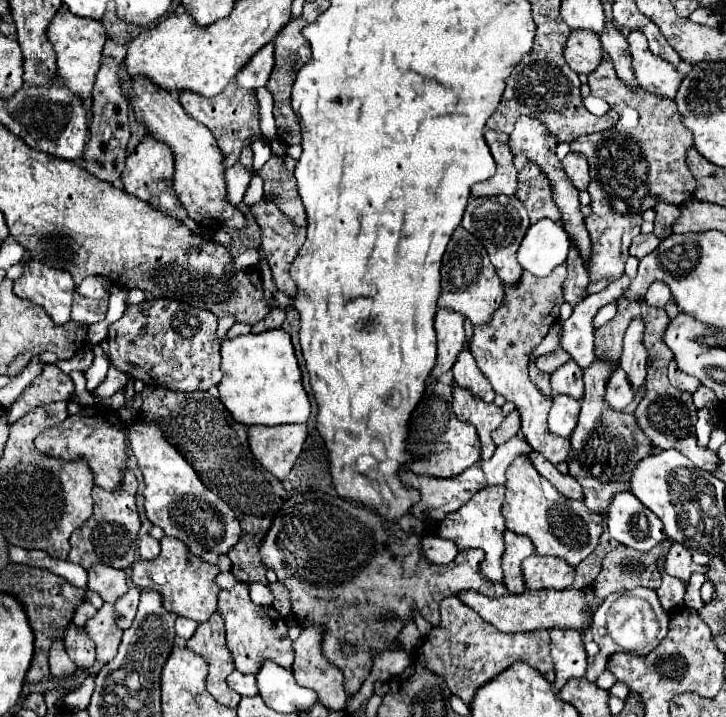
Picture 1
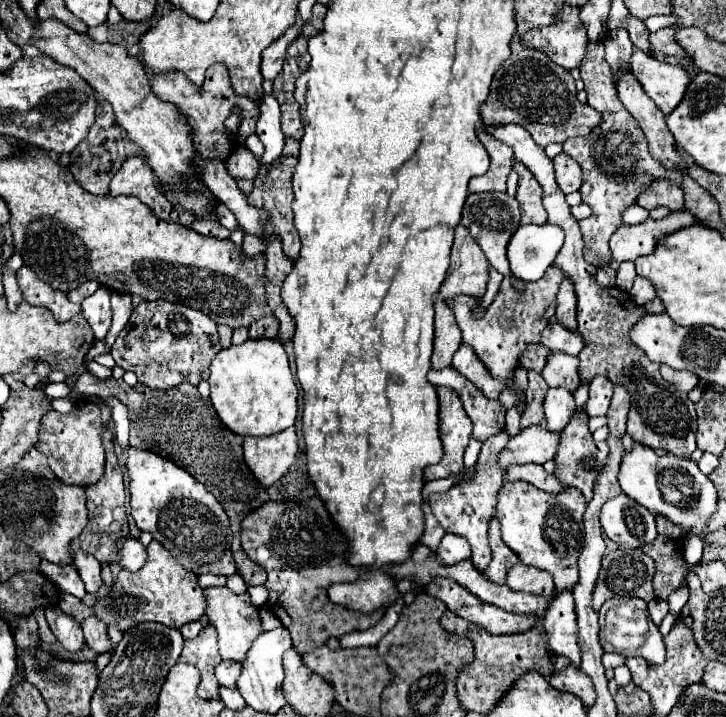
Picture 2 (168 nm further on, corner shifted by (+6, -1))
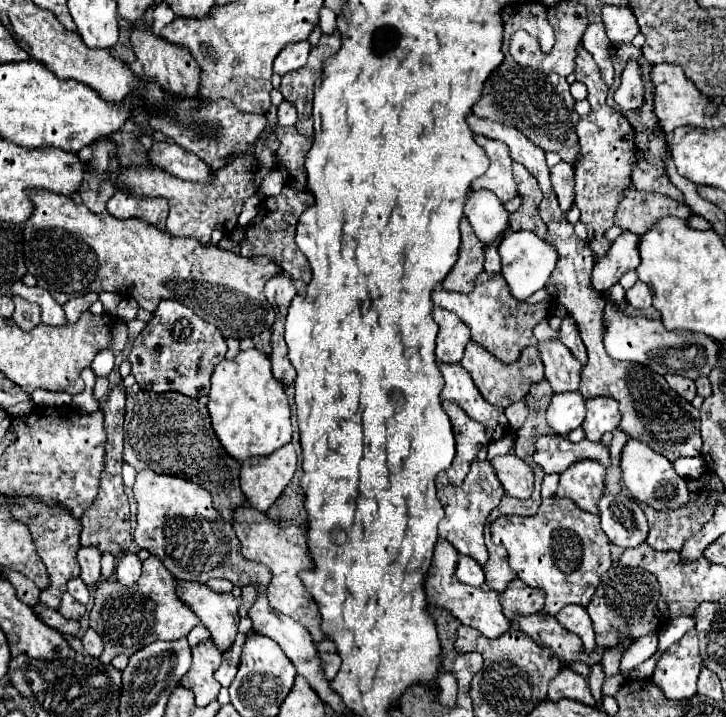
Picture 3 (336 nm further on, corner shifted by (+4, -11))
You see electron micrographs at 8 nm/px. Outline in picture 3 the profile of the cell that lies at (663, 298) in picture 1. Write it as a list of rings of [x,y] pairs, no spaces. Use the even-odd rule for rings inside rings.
[[[640,280],[626,292],[626,300],[628,304],[632,304],[634,308],[650,308],[652,306],[652,292],[650,288],[646,288],[646,284],[642,284]]]

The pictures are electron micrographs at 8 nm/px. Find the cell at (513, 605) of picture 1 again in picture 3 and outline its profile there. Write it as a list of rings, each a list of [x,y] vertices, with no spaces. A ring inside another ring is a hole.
[[[438,540],[436,552],[434,552],[434,560],[432,560],[432,568],[430,568],[428,580],[424,584],[426,602],[434,604],[434,606],[440,606],[440,608],[446,608],[462,624],[480,630],[486,638],[498,638],[504,632],[508,632],[512,624],[502,614],[502,606],[500,606],[500,600],[498,600],[498,594],[490,592],[486,588],[474,588],[474,586],[466,586],[466,584],[458,582],[458,578],[454,576],[454,564],[456,562],[458,562],[458,552],[454,550],[454,546],[450,546],[448,540]]]

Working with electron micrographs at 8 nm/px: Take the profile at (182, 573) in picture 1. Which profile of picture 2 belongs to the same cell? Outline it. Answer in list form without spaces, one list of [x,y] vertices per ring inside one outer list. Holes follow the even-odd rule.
[[[152,540],[146,550],[146,564],[134,574],[128,570],[120,570],[116,582],[112,584],[112,590],[104,592],[104,596],[98,596],[94,606],[86,606],[76,596],[62,594],[62,600],[58,604],[60,610],[64,610],[64,614],[72,616],[78,622],[86,620],[88,616],[100,616],[106,626],[114,624],[122,634],[144,622],[160,622],[164,626],[180,628],[186,622],[200,620],[206,610],[206,598],[204,590],[196,582],[196,574],[184,570],[156,540]]]

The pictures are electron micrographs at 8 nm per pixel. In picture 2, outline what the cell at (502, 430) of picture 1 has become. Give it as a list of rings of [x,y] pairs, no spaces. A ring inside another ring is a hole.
[[[502,430],[500,434],[488,438],[478,454],[478,462],[476,462],[476,474],[454,486],[448,492],[440,492],[440,494],[430,494],[428,502],[432,508],[432,514],[436,516],[436,520],[442,524],[442,528],[448,534],[456,534],[456,536],[464,536],[470,546],[472,546],[472,562],[474,566],[484,572],[484,568],[488,568],[490,562],[490,546],[488,546],[488,522],[490,518],[496,514],[496,496],[500,486],[504,484],[504,472],[498,466],[498,454],[500,450],[506,446],[508,442],[508,432]]]

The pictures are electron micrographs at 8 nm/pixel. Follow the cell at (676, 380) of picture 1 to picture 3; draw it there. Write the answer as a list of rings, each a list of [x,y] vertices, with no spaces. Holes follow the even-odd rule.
[[[666,374],[664,376],[666,382],[670,384],[672,390],[676,390],[684,400],[692,402],[694,396],[696,396],[696,388],[694,388],[694,382],[690,378],[684,378],[684,376],[676,376],[676,374]]]

